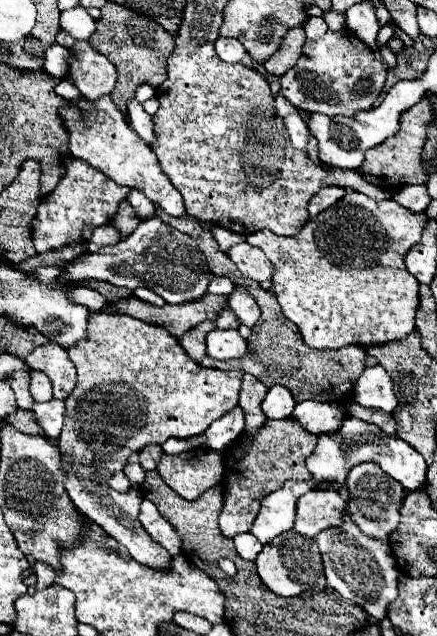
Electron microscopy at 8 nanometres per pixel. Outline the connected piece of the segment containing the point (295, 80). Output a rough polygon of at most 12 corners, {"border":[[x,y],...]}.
{"border":[[351,30],[307,40],[281,76],[305,112],[355,116],[387,68]]}

